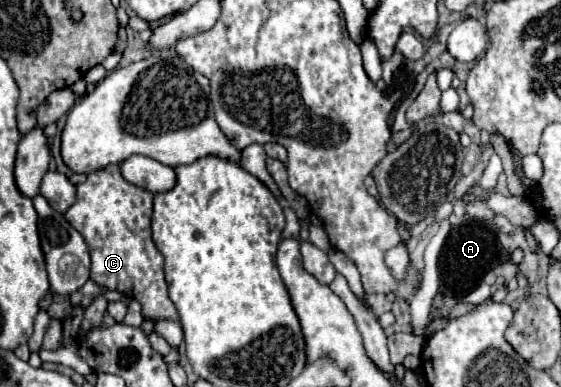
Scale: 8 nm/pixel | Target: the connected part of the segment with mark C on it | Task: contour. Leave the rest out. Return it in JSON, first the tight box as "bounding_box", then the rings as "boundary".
{"bounding_box":[64,164,180,322],"boundary":[[[110,164],[100,172],[88,174],[86,182],[78,186],[76,202],[68,208],[64,216],[90,246],[90,280],[108,290],[118,290],[128,298],[138,300],[142,304],[142,316],[152,322],[180,322],[178,310],[168,296],[164,280],[164,256],[156,250],[148,232],[152,198],[152,192],[130,184],[122,176],[120,164]]]}

